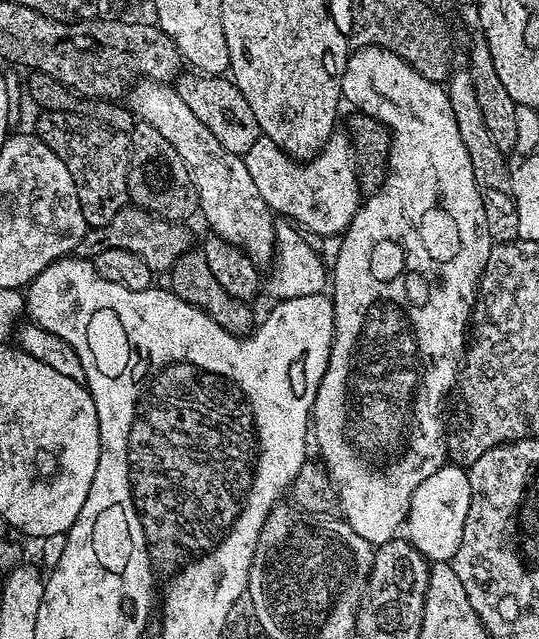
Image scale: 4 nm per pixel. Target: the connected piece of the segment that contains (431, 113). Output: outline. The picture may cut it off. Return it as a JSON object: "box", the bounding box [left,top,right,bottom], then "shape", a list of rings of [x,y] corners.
{"box":[312,47,492,545],"shape":[[[359,47],[346,60],[346,68],[344,69],[344,77],[342,78],[342,97],[348,104],[354,106],[355,112],[367,115],[368,117],[376,117],[376,121],[380,121],[390,129],[390,168],[386,174],[385,181],[380,185],[380,189],[375,195],[365,196],[361,208],[356,213],[356,217],[352,217],[350,224],[346,226],[345,231],[340,236],[342,244],[338,247],[338,256],[334,259],[334,269],[332,265],[332,298],[334,300],[334,314],[332,316],[332,347],[330,348],[330,356],[328,357],[328,369],[324,369],[324,377],[320,381],[320,389],[316,393],[316,401],[312,412],[312,443],[318,446],[318,451],[322,454],[320,458],[321,466],[325,467],[330,482],[334,484],[336,492],[336,503],[342,511],[341,518],[346,520],[346,524],[356,533],[360,533],[360,537],[364,537],[372,545],[379,543],[387,543],[388,540],[395,538],[403,530],[406,515],[410,512],[410,502],[412,501],[412,493],[416,493],[416,489],[420,489],[420,485],[424,481],[428,481],[428,477],[432,477],[432,473],[436,473],[440,468],[447,466],[448,456],[446,453],[446,433],[448,430],[447,420],[442,420],[442,406],[446,403],[446,394],[450,391],[450,386],[457,384],[460,379],[460,364],[464,359],[464,352],[468,346],[468,309],[473,308],[476,302],[476,286],[482,281],[484,273],[484,265],[488,261],[488,253],[492,246],[492,240],[488,233],[488,221],[484,221],[484,201],[480,201],[480,189],[476,189],[476,177],[472,177],[472,160],[468,157],[468,149],[464,145],[464,140],[460,137],[460,129],[456,127],[456,117],[452,115],[452,105],[446,96],[446,88],[443,84],[433,83],[424,77],[420,77],[416,73],[416,69],[412,69],[412,65],[408,65],[400,58],[399,55],[384,49],[383,47]]]}

